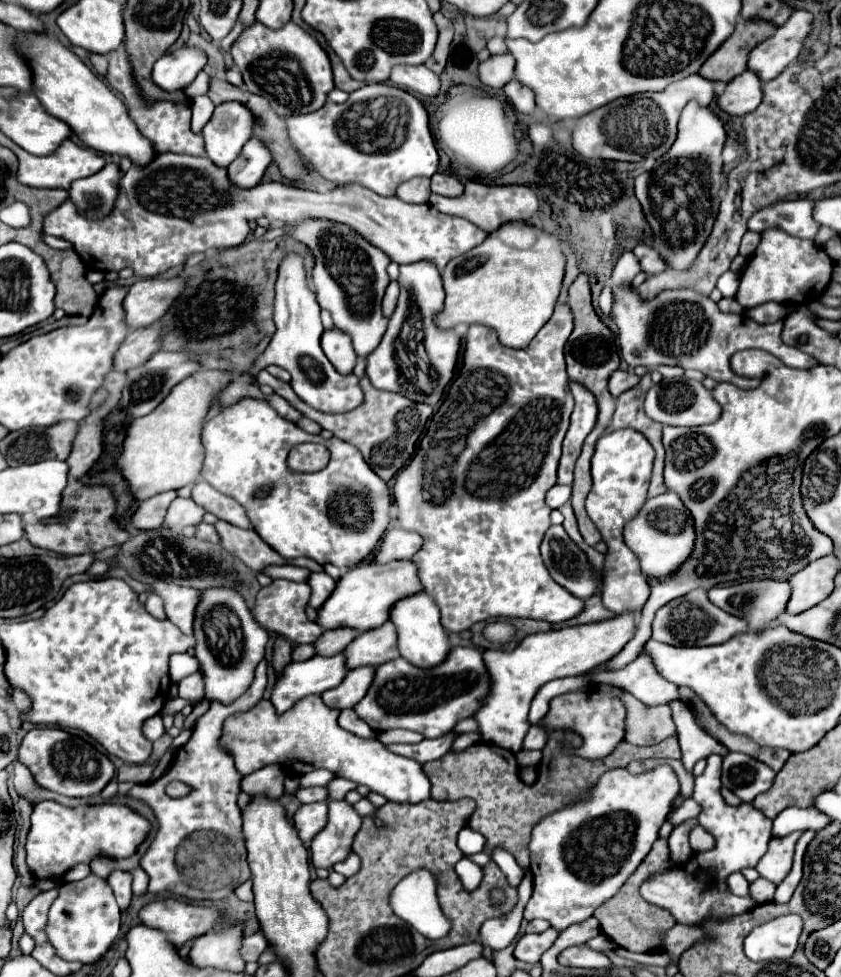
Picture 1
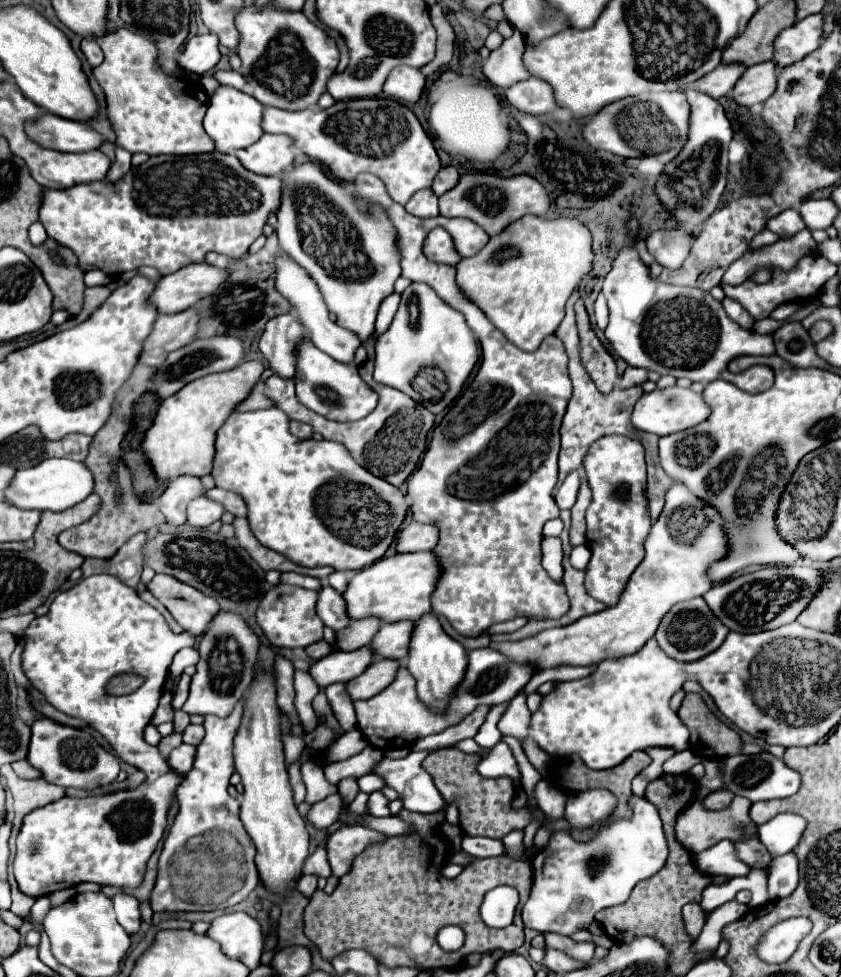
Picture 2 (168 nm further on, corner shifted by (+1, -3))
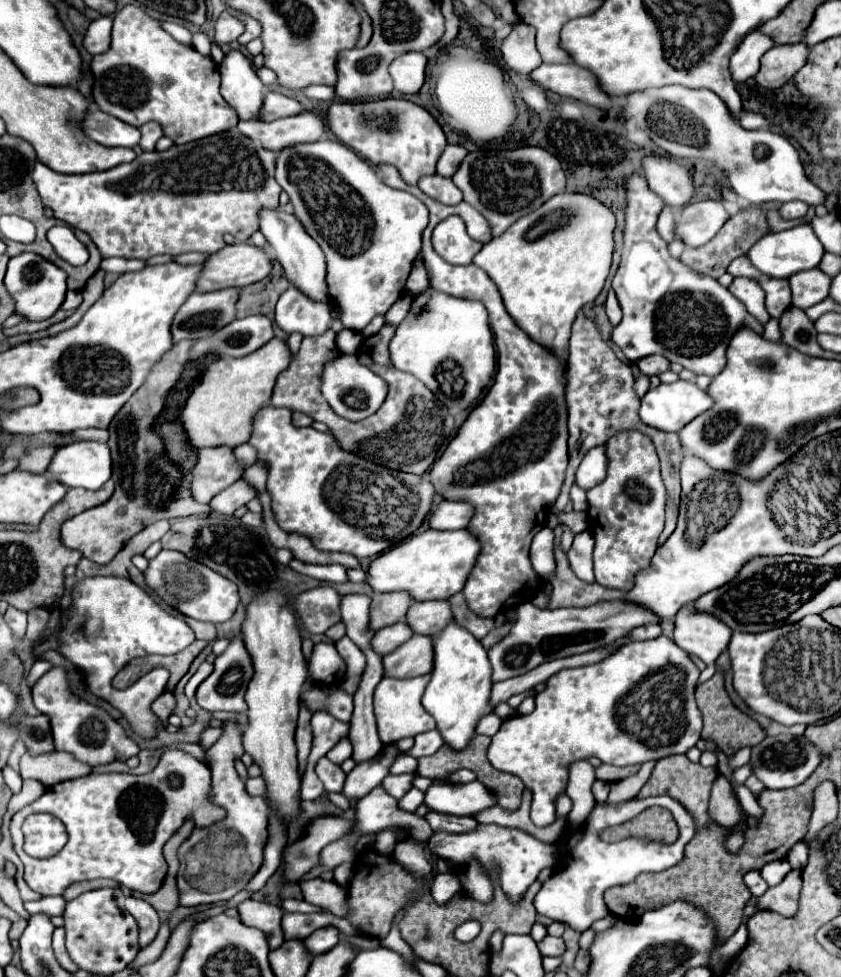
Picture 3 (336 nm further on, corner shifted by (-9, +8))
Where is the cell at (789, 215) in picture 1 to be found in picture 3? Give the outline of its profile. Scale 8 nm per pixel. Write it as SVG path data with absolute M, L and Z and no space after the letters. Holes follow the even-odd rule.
M789 201L779 207L779 213L783 219L797 219L797 217L803 217L807 213L807 209L809 209L809 205L803 201Z

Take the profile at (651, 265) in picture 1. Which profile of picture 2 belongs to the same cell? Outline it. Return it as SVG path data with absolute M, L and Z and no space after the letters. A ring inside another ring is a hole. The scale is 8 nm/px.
M657 230L647 238L647 250L663 268L679 268L689 254L691 236L683 230Z

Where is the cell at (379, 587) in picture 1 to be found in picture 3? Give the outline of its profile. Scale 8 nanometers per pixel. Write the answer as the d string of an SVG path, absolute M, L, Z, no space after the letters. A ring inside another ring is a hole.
M427 529L415 533L409 541L377 557L369 567L367 583L377 593L409 591L415 597L415 601L449 599L451 595L459 593L465 587L467 575L475 567L479 551L481 551L479 539L469 529L457 531Z

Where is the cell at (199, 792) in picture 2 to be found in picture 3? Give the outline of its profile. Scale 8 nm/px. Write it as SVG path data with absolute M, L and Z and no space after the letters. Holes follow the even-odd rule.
M225 723L221 739L207 751L207 759L215 761L213 771L213 789L211 801L227 809L223 823L195 829L193 835L179 847L181 869L179 869L179 891L181 905L213 905L219 901L231 899L239 893L247 881L257 873L263 863L263 845L267 843L267 801L265 797L251 797L245 791L245 783L239 779L233 761L243 755L241 745L243 727L237 723ZM233 853L233 855L231 855ZM225 865L225 867L223 867Z

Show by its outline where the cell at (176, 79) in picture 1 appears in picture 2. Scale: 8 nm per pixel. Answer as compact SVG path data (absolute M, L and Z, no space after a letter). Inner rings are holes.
M203 34L203 36L193 36L183 52L177 56L177 66L181 70L193 72L203 76L205 72L209 72L221 58L219 54L219 40L213 34Z

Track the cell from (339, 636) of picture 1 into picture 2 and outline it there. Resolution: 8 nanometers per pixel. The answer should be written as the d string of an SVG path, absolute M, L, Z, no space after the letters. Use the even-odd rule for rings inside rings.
M351 620L349 626L335 632L335 646L339 650L357 650L371 642L377 628L381 628L381 620Z

